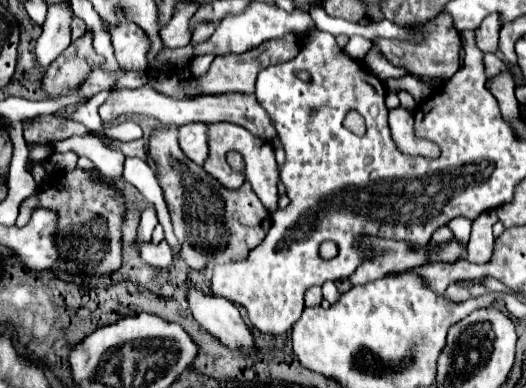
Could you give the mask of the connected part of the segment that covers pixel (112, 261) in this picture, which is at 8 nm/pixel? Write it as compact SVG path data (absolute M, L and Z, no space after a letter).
M72 170L60 176L64 190L44 188L38 194L30 196L20 204L20 216L16 220L18 226L24 226L36 206L50 208L58 212L58 248L66 260L66 270L72 274L110 274L120 268L122 264L122 216L124 206L122 200L116 196L116 190L96 178L96 170Z

